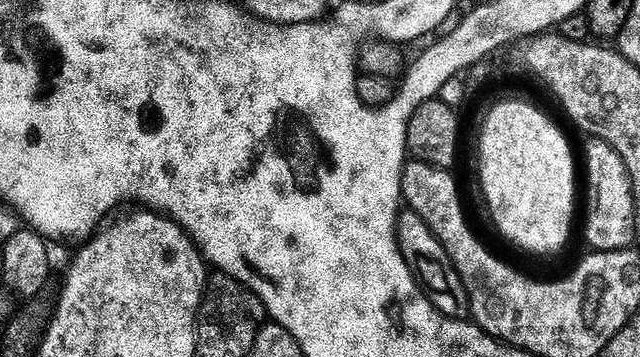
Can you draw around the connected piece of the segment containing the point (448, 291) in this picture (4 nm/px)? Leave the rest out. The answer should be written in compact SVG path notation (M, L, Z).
M404 211L396 218L396 242L410 271L416 276L416 282L428 297L428 302L442 315L467 318L469 306L466 287L463 286L450 255L443 249L443 243L435 237L434 231L423 222L418 214L413 211Z

